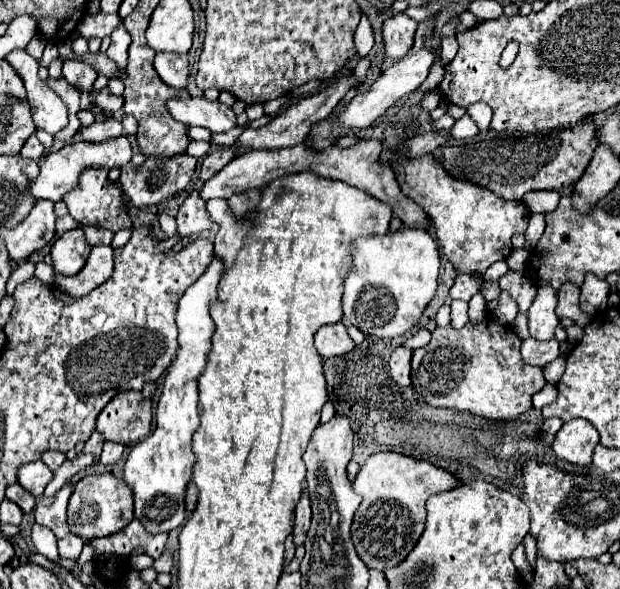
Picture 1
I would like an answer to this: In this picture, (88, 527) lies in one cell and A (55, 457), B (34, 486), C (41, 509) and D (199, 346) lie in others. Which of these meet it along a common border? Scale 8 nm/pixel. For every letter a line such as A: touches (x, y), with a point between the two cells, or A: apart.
A: apart
B: apart
C: touches (66, 510)
D: touches (131, 496)

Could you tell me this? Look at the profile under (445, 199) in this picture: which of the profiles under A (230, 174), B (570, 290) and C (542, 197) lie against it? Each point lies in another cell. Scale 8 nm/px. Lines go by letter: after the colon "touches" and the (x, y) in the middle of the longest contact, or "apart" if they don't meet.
A: touches (412, 199)
B: apart
C: touches (526, 206)

